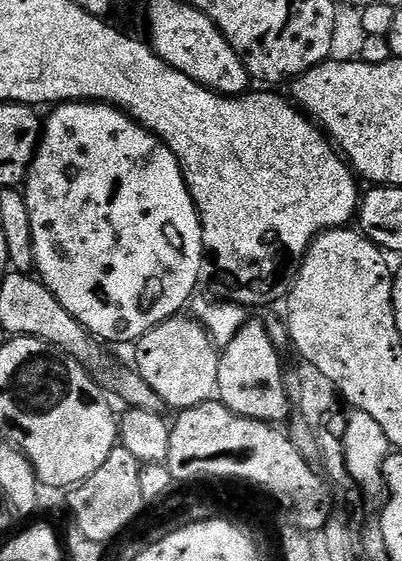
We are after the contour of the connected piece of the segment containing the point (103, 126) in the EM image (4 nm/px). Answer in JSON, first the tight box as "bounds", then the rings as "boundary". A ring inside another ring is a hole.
{"bounds":[22,101,206,345],"boundary":[[[69,101],[61,103],[51,110],[52,113],[42,125],[42,136],[36,147],[36,157],[28,169],[28,176],[22,186],[26,207],[30,211],[30,231],[34,235],[35,272],[39,280],[47,285],[52,294],[101,342],[117,341],[124,345],[135,343],[145,337],[154,327],[168,321],[181,312],[188,300],[193,300],[192,292],[200,281],[200,272],[206,269],[204,236],[200,213],[196,210],[196,201],[188,190],[184,172],[180,170],[178,159],[155,133],[133,121],[131,116],[121,113],[110,105],[95,101]]]}

